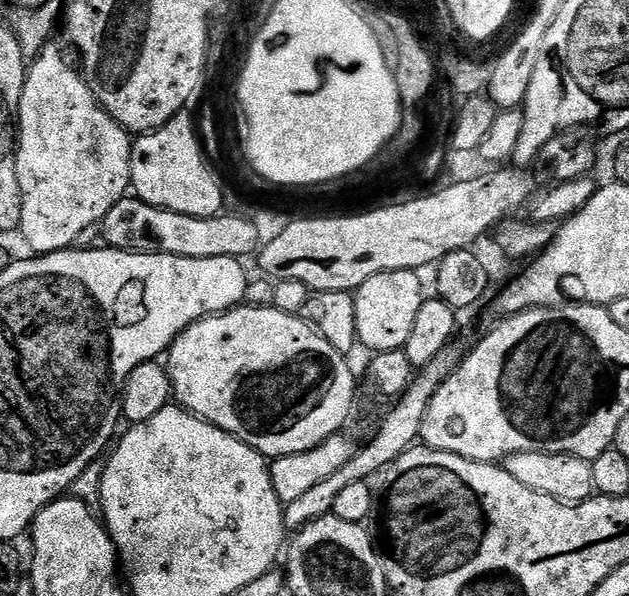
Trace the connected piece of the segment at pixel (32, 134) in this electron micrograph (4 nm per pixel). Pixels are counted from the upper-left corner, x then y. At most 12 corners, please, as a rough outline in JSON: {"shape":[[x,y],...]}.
{"shape":[[56,44],[27,67],[19,233],[69,249],[129,193],[133,135]]}

